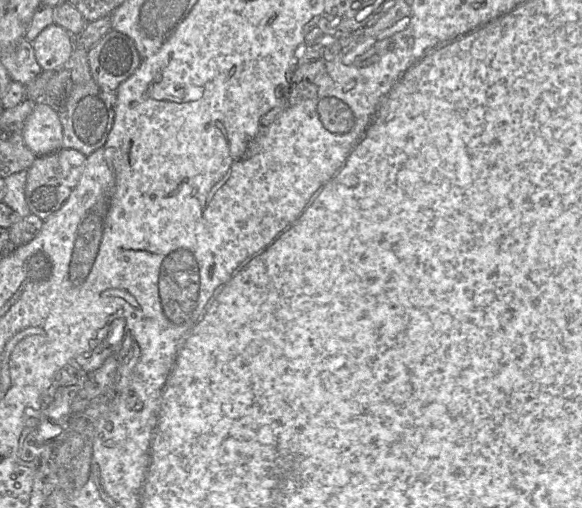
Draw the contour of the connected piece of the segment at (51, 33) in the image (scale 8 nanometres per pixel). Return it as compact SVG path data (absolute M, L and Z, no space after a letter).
M54 23L43 29L32 45L42 70L53 71L66 68L75 47L75 37Z

